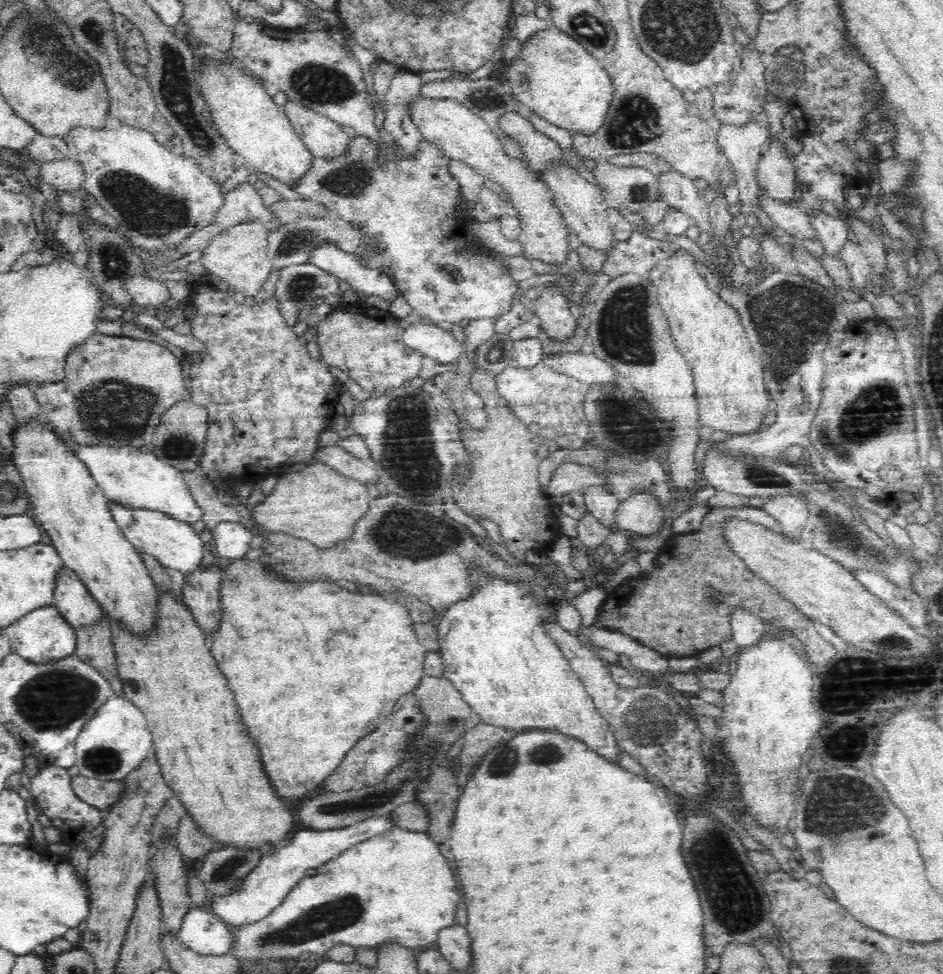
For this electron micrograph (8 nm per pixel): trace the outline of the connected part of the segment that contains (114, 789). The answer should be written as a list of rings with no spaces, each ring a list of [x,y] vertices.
[[[78,775],[72,779],[74,793],[100,811],[110,812],[126,793],[124,780],[98,780]]]

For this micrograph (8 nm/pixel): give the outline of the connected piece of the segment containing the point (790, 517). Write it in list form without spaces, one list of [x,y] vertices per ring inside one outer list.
[[[782,496],[765,500],[761,509],[779,524],[782,536],[798,543],[802,530],[808,526],[808,511],[801,498]]]

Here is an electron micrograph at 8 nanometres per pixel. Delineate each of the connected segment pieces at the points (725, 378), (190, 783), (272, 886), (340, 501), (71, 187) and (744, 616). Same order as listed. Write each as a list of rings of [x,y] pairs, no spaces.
[[[686,250],[677,251],[663,268],[662,282],[657,286],[657,290],[662,310],[670,324],[671,337],[678,346],[678,352],[688,360],[694,374],[700,424],[734,435],[758,432],[764,429],[762,422],[772,403],[765,383],[762,359],[752,350],[737,310],[722,301],[719,294],[709,288],[705,278],[698,274],[696,266],[693,255]]]
[[[161,589],[160,606],[160,624],[153,638],[136,638],[111,620],[123,695],[145,714],[153,736],[154,757],[158,760],[164,782],[171,794],[182,803],[199,832],[222,846],[240,851],[264,852],[268,846],[276,846],[293,834],[296,818],[286,807],[284,798],[278,796],[270,784],[260,760],[258,744],[254,744],[254,738],[250,738],[234,692],[228,688],[228,678],[212,658],[211,648],[206,648],[204,632],[196,624],[192,613],[178,596]]]
[[[389,814],[367,818],[358,824],[346,828],[334,830],[312,830],[306,829],[293,834],[290,846],[275,847],[273,850],[264,853],[260,857],[258,866],[244,877],[229,893],[208,898],[208,906],[212,906],[212,912],[216,914],[224,924],[233,931],[241,926],[252,924],[262,920],[269,915],[277,906],[280,906],[288,893],[298,885],[302,878],[307,878],[308,872],[314,868],[326,865],[333,858],[336,858],[343,850],[354,846],[383,830],[394,827],[389,822]]]
[[[324,463],[308,464],[310,466],[302,468],[300,472],[290,472],[290,474],[286,473],[286,476],[280,476],[276,480],[274,490],[264,498],[264,501],[252,508],[251,521],[254,528],[251,530],[250,548],[256,549],[266,545],[272,534],[287,534],[291,538],[307,541],[320,550],[330,550],[353,536],[358,520],[361,520],[369,509],[370,497],[366,484],[352,478],[344,478],[337,470]]]
[[[76,158],[54,160],[39,164],[42,182],[50,184],[58,192],[80,194],[83,183],[83,170]]]
[[[736,606],[733,611],[733,620],[731,621],[733,640],[741,648],[744,646],[754,646],[764,640],[768,633],[768,627],[759,618]]]

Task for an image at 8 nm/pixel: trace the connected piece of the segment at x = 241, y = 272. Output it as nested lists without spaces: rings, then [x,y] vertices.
[[[260,221],[238,223],[221,230],[202,251],[201,263],[209,274],[228,283],[231,293],[242,293],[251,300],[265,286],[273,272],[273,263],[268,257],[268,229]]]

